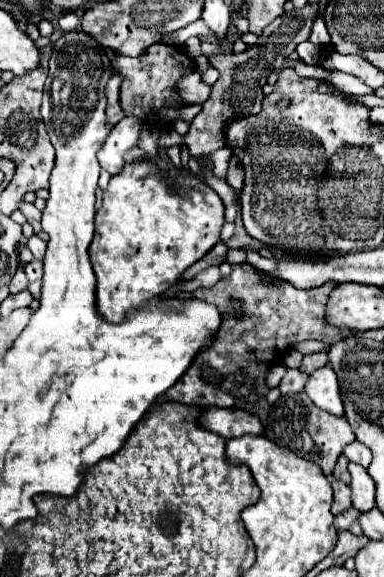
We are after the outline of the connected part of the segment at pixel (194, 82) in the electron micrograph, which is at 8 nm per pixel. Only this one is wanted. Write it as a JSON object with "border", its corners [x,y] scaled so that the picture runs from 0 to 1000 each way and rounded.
{"border":[[[510,121],[495,125],[495,128],[484,128],[484,132],[474,132],[474,142],[464,142],[458,156],[464,156],[464,166],[469,166],[474,184],[526,180],[547,166],[547,149],[536,149],[526,142],[521,125],[510,125]]]}

